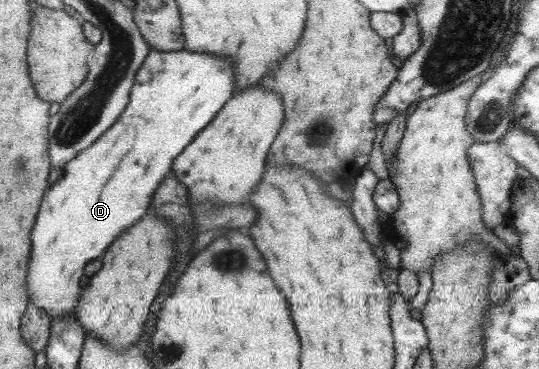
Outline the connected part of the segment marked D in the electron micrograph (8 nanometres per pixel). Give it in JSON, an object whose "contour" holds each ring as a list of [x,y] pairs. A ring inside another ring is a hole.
{"contour":[[[152,49],[146,54],[146,57],[134,74],[133,84],[129,91],[129,100],[123,107],[124,109],[120,116],[96,141],[92,142],[90,147],[79,151],[70,161],[63,165],[61,177],[56,180],[56,183],[50,187],[50,191],[46,193],[48,197],[46,195],[42,197],[42,203],[40,203],[40,209],[38,209],[38,215],[36,215],[32,233],[30,233],[30,247],[32,247],[30,253],[32,253],[32,257],[28,259],[28,273],[26,273],[26,293],[28,293],[29,303],[35,305],[38,309],[43,309],[51,321],[62,320],[62,318],[68,318],[68,316],[74,317],[75,307],[79,304],[79,297],[82,292],[82,289],[78,287],[78,280],[82,277],[83,267],[93,259],[100,259],[108,244],[121,231],[124,231],[124,228],[127,228],[130,223],[134,223],[136,219],[140,219],[140,215],[144,215],[144,211],[146,211],[146,207],[148,207],[148,203],[152,199],[154,189],[164,179],[164,175],[170,171],[172,159],[192,141],[196,131],[202,131],[212,121],[212,118],[220,111],[224,103],[233,96],[234,90],[235,71],[233,70],[232,62],[226,58],[221,58],[210,52],[193,52],[184,49],[178,51],[156,51]]]}

